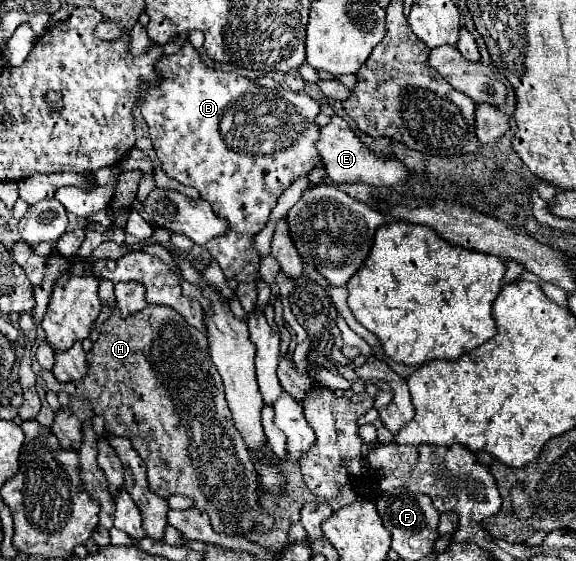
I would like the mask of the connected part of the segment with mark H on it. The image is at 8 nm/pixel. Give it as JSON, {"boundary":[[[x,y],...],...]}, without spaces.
{"boundary":[[[146,305],[128,319],[124,319],[116,307],[100,325],[100,337],[86,353],[86,363],[88,373],[80,381],[60,383],[44,369],[42,379],[54,393],[66,391],[68,395],[88,399],[94,415],[104,417],[106,431],[132,441],[132,447],[146,463],[150,489],[156,495],[170,497],[180,493],[192,497],[196,501],[194,507],[208,513],[212,529],[220,535],[244,535],[250,531],[268,531],[272,527],[272,517],[260,509],[254,463],[242,435],[234,427],[222,379],[208,355],[208,339],[202,331],[188,325],[180,313],[164,305]]]}

